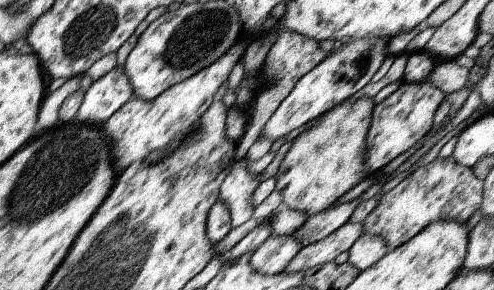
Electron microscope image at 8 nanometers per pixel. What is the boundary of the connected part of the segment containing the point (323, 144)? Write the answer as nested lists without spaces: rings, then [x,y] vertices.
[[[360,97],[354,103],[345,100],[324,113],[320,119],[313,120],[312,125],[294,139],[276,175],[277,189],[284,199],[283,205],[296,211],[304,211],[312,217],[334,207],[341,196],[367,178],[369,174],[366,173],[366,135],[370,129],[374,107],[374,101],[370,97]]]

